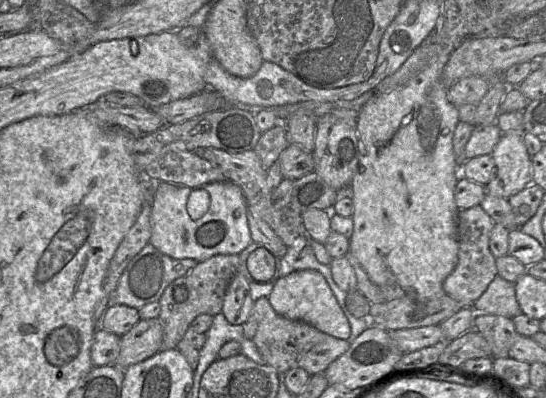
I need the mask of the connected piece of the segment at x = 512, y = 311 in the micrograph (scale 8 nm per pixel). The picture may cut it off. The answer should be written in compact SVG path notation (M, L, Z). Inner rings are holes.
M498 274L471 308L475 313L499 315L510 319L521 314L514 283Z

